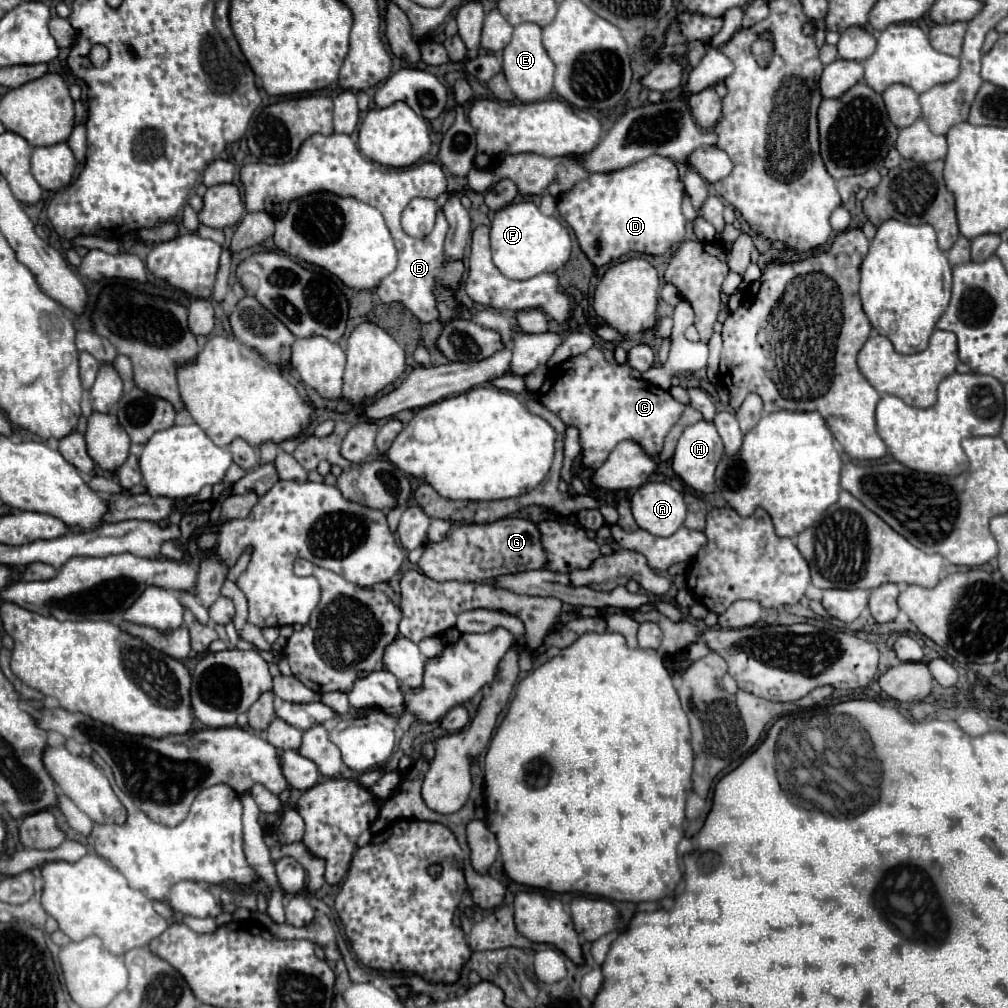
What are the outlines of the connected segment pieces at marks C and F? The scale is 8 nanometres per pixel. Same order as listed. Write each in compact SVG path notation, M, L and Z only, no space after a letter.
M596 347L552 367L538 395L546 409L556 413L566 425L580 429L582 463L590 469L598 469L620 441L636 441L648 455L656 457L666 433L686 409L668 391L644 379L634 379L626 363L608 363Z
M530 201L512 203L500 211L496 211L492 227L490 227L490 243L492 243L492 259L500 273L508 279L530 279L540 273L558 271L568 259L572 251L572 239L566 227L556 217L546 217L540 209Z

